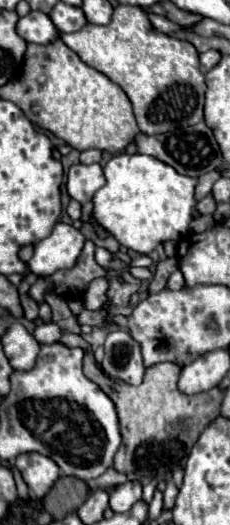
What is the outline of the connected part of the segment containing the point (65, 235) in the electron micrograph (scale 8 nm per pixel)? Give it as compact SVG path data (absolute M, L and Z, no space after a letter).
M55 224L53 232L35 244L33 258L29 260L29 270L35 276L47 276L57 270L69 270L75 266L85 236L69 224Z

